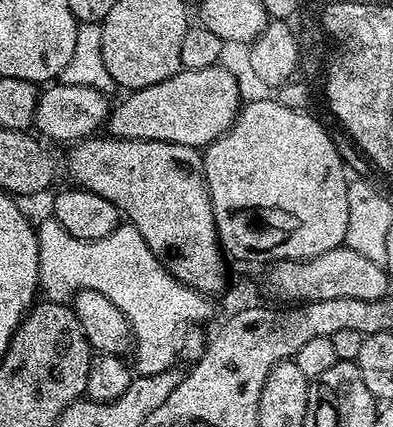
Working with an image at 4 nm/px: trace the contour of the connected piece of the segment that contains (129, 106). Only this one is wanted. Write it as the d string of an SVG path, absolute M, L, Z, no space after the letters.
M222 63L205 70L183 68L177 74L157 82L157 86L145 86L126 93L119 105L110 109L106 131L126 140L152 140L173 142L190 148L206 149L217 138L224 136L239 117L239 80L223 68Z

